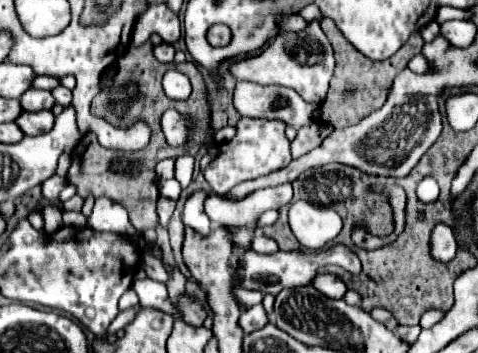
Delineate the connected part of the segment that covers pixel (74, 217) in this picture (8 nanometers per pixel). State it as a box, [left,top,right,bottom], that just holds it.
[62,211,87,227]

